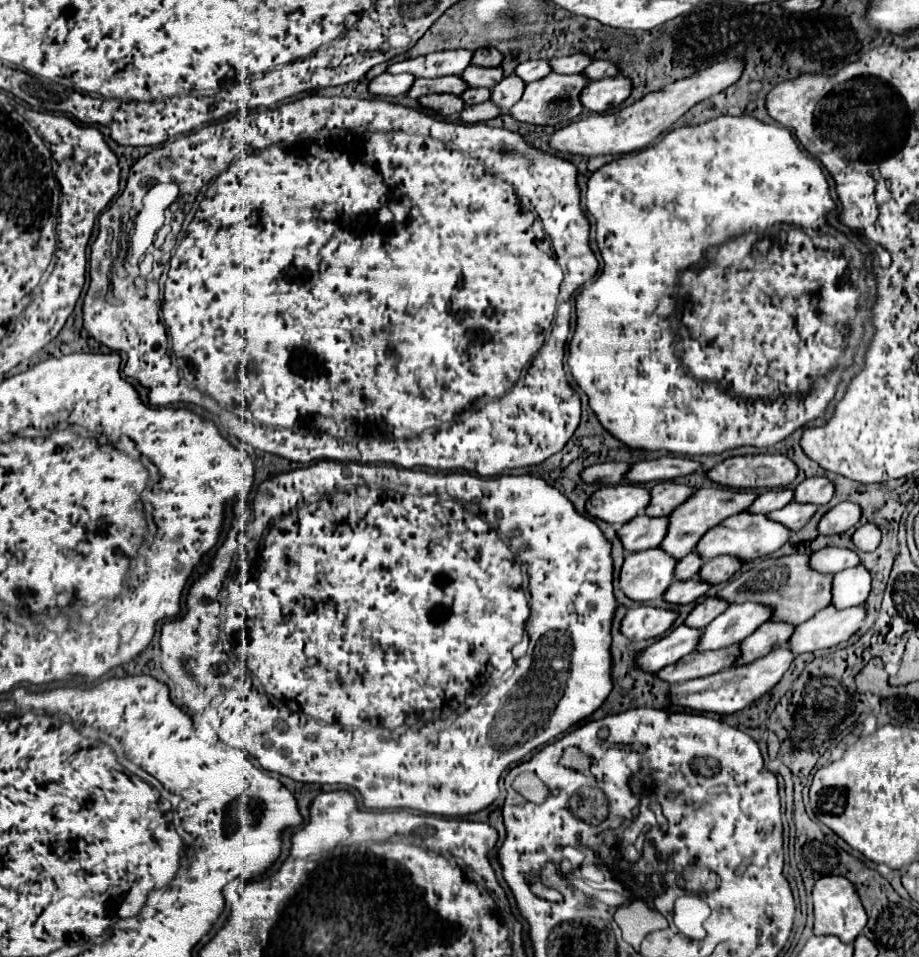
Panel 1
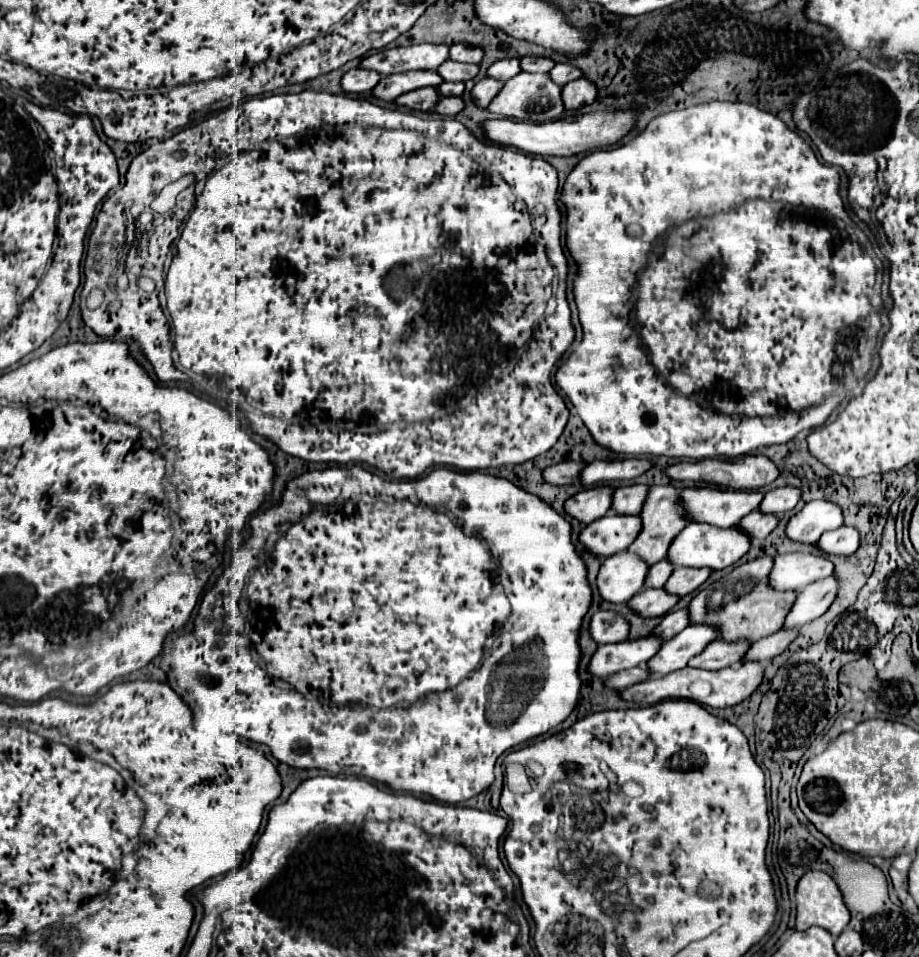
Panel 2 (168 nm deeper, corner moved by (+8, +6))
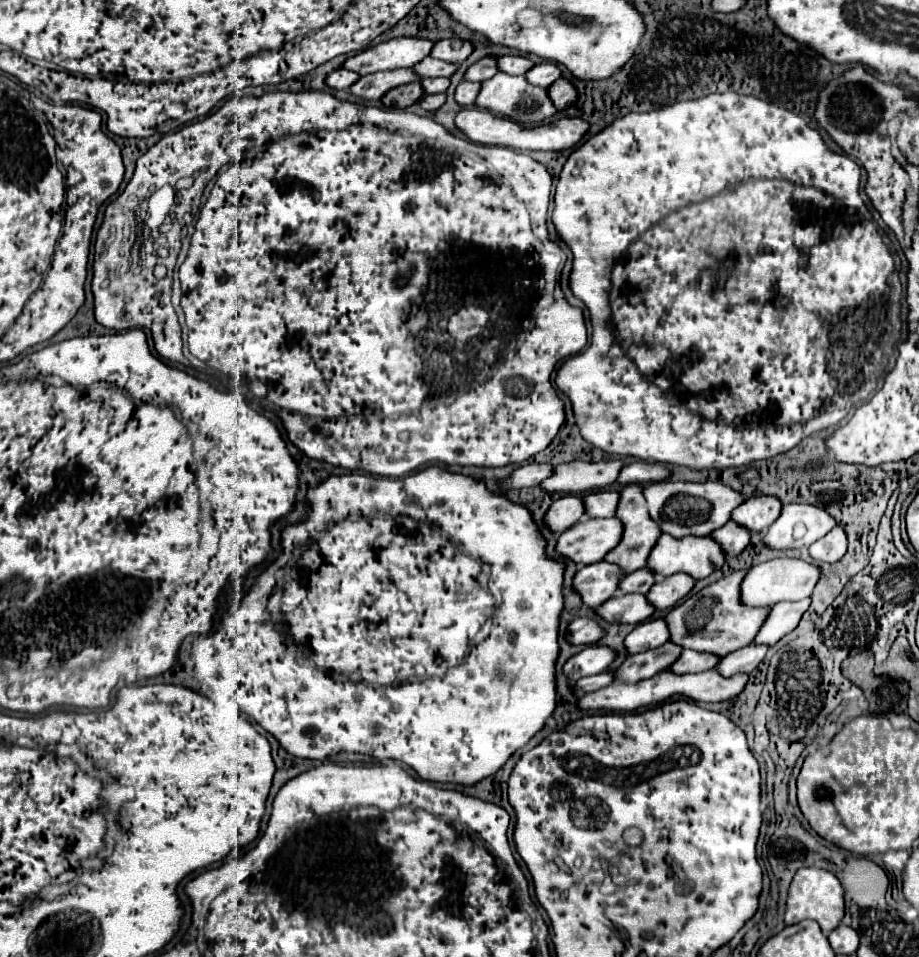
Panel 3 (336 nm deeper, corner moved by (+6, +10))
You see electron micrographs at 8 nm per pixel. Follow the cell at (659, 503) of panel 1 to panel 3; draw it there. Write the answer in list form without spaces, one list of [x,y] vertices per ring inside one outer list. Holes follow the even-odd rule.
[[[603,490],[595,494],[587,494],[581,500],[585,500],[585,514],[589,518],[613,518],[617,508],[619,494],[615,490]]]

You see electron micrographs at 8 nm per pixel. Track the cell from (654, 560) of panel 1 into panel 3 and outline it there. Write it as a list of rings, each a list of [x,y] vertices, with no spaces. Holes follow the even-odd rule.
[[[601,560],[579,568],[573,576],[573,588],[587,608],[597,608],[615,594],[619,580],[621,570],[615,564]]]

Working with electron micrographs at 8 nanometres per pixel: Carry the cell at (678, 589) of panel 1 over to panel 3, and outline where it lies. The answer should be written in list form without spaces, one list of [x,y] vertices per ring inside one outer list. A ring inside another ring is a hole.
[[[625,594],[619,598],[609,598],[597,608],[597,616],[605,622],[621,622],[621,624],[641,624],[645,622],[655,608],[645,600],[643,594]]]

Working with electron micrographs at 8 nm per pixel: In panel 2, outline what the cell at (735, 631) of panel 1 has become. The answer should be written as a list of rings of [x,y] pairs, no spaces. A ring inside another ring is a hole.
[[[687,626],[683,632],[679,632],[671,642],[665,642],[663,648],[647,662],[649,670],[653,674],[665,676],[673,670],[685,668],[685,664],[705,650],[705,646],[713,640],[719,640],[719,630],[711,626]]]

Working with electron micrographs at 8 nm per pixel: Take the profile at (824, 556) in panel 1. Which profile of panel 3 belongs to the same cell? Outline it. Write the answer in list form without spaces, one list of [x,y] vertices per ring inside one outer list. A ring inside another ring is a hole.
[[[775,558],[769,562],[763,562],[759,566],[753,566],[743,582],[741,582],[741,600],[745,602],[745,606],[761,606],[761,608],[771,608],[777,602],[789,600],[789,602],[797,602],[807,598],[817,580],[819,580],[819,568],[815,564],[809,564],[805,560],[797,560],[797,558]]]

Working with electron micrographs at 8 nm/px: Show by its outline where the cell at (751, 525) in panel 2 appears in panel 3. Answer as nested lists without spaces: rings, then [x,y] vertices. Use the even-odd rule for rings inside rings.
[[[729,520],[725,526],[721,526],[719,530],[713,530],[711,536],[713,536],[713,540],[715,540],[721,548],[725,548],[725,558],[733,558],[733,556],[737,556],[739,552],[743,552],[743,548],[749,544],[749,538],[751,538],[749,530],[737,526],[737,524],[731,522],[731,520]]]

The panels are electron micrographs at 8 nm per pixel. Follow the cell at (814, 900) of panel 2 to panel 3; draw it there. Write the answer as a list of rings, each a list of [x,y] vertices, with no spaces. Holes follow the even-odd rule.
[[[799,868],[791,880],[785,908],[785,924],[797,924],[805,918],[815,920],[825,934],[829,934],[843,918],[843,888],[841,882],[827,870],[821,868]]]

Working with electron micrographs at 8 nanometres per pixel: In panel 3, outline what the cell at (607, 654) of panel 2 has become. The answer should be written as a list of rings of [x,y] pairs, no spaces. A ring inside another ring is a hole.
[[[589,646],[585,650],[581,650],[579,654],[571,656],[565,666],[563,666],[563,674],[567,676],[567,680],[575,682],[583,676],[593,676],[599,672],[605,672],[611,662],[615,658],[615,652],[607,646]]]

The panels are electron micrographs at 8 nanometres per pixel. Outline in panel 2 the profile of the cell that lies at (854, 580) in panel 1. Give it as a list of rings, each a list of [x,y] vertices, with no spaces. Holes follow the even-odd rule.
[[[835,574],[821,578],[811,586],[805,586],[799,592],[799,598],[793,604],[791,612],[787,614],[783,628],[801,628],[803,624],[817,620],[819,616],[825,614],[825,610],[829,610],[837,594],[839,594],[839,580],[835,578]]]

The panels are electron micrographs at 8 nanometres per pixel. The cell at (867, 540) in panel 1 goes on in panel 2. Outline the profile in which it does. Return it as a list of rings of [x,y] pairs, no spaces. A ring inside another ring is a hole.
[[[841,526],[833,532],[823,534],[823,538],[817,542],[817,546],[823,548],[827,554],[849,556],[859,548],[859,532],[851,526]]]

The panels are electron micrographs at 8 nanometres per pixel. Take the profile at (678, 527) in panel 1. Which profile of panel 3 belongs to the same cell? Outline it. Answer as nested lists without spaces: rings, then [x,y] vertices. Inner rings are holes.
[[[629,484],[625,488],[621,488],[621,498],[619,498],[619,504],[617,504],[617,514],[615,518],[621,520],[623,524],[623,538],[621,542],[609,550],[609,554],[605,554],[605,562],[613,562],[615,566],[621,566],[621,570],[625,570],[625,574],[631,574],[639,568],[645,566],[645,560],[649,556],[649,550],[655,546],[657,538],[661,536],[661,530],[659,526],[649,518],[649,512],[645,508],[645,498],[641,494],[641,486],[637,484]]]

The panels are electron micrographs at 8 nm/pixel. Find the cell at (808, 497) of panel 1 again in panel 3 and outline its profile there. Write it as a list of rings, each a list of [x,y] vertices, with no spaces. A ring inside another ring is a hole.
[[[753,496],[747,498],[737,510],[733,510],[733,522],[747,528],[749,532],[763,534],[779,516],[781,502],[773,496]]]

